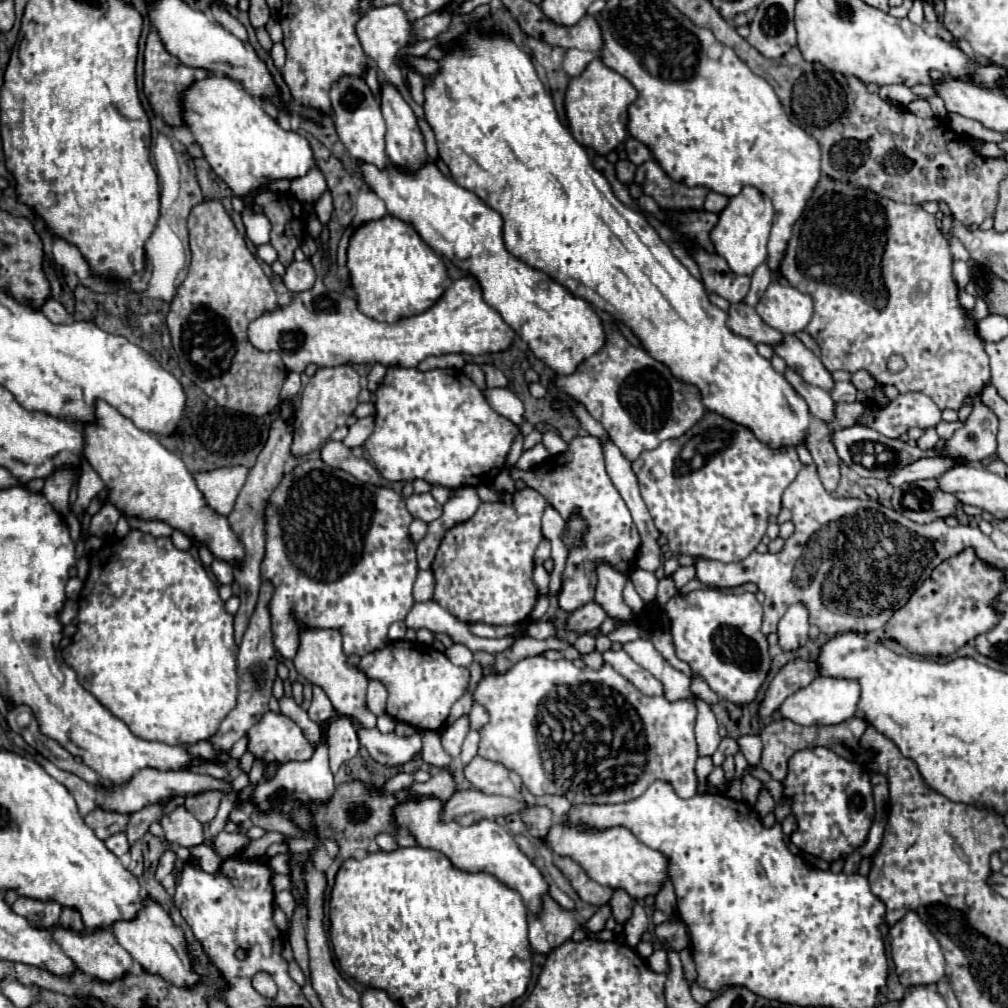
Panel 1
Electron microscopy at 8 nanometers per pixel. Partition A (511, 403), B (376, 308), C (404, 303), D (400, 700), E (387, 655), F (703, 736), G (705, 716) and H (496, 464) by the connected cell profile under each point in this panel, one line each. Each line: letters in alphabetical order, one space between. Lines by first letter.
A
B C
D E
F G
H

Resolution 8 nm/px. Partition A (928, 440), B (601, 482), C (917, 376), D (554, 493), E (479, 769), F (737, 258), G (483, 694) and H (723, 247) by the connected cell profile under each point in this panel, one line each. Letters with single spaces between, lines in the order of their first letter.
A
B D
C
E
F H
G

